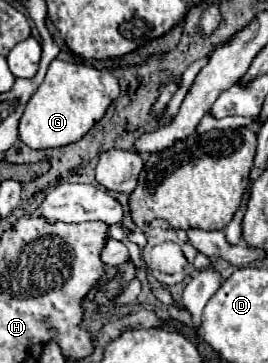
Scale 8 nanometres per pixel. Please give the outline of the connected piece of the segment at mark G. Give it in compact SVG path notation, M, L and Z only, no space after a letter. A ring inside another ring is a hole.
M53 60L43 84L35 90L19 120L19 138L33 150L59 148L81 140L95 122L99 122L107 106L119 96L119 82L109 70L97 70L85 64Z

